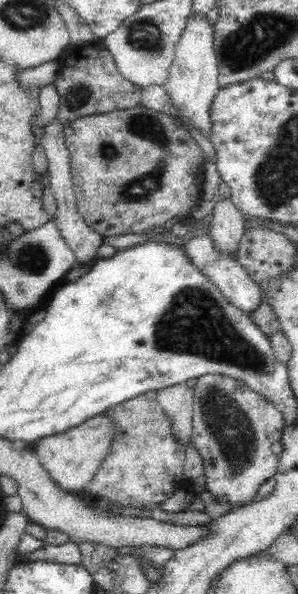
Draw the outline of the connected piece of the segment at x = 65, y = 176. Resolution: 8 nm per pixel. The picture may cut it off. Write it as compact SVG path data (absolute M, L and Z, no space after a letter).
M57 118L53 119L52 122L43 126L43 137L40 138L40 142L42 143L43 150L46 152L46 157L48 158L50 189L56 200L57 212L53 218L56 220L56 225L58 226L64 241L75 253L77 263L86 268L97 259L97 250L99 246L101 246L104 237L91 229L78 214L77 199L75 199L72 183L70 152L66 147L64 128L65 127Z

